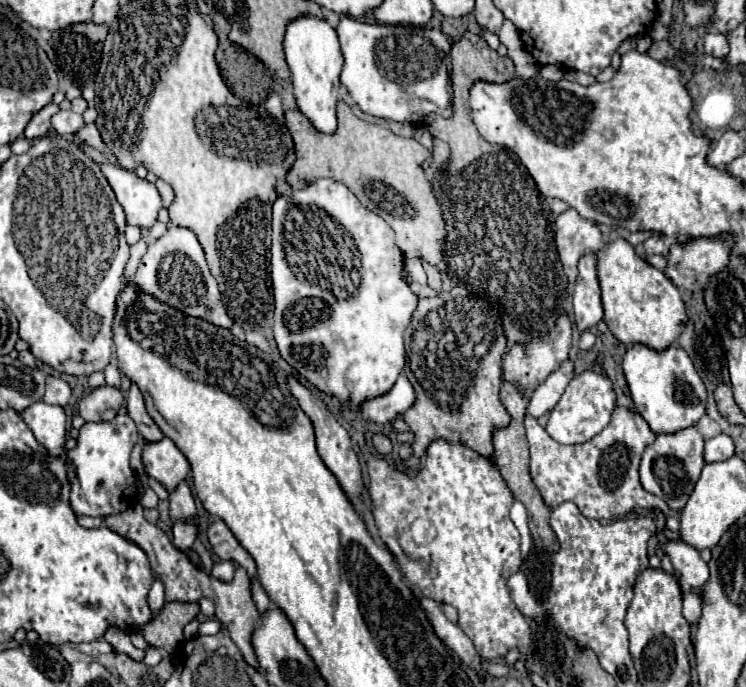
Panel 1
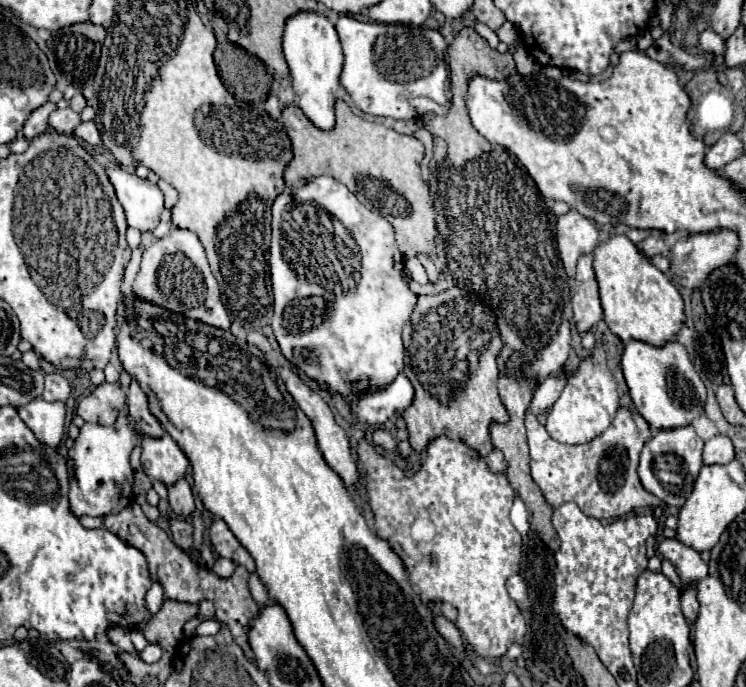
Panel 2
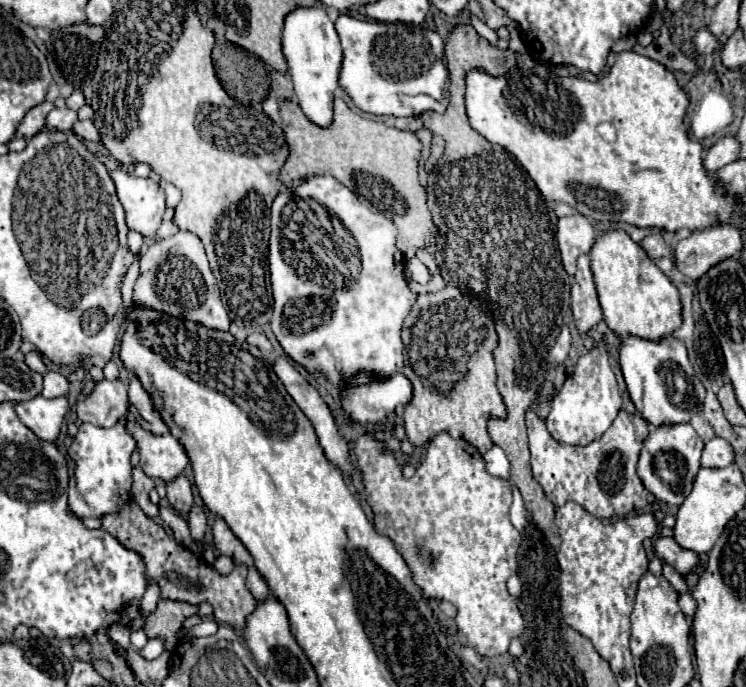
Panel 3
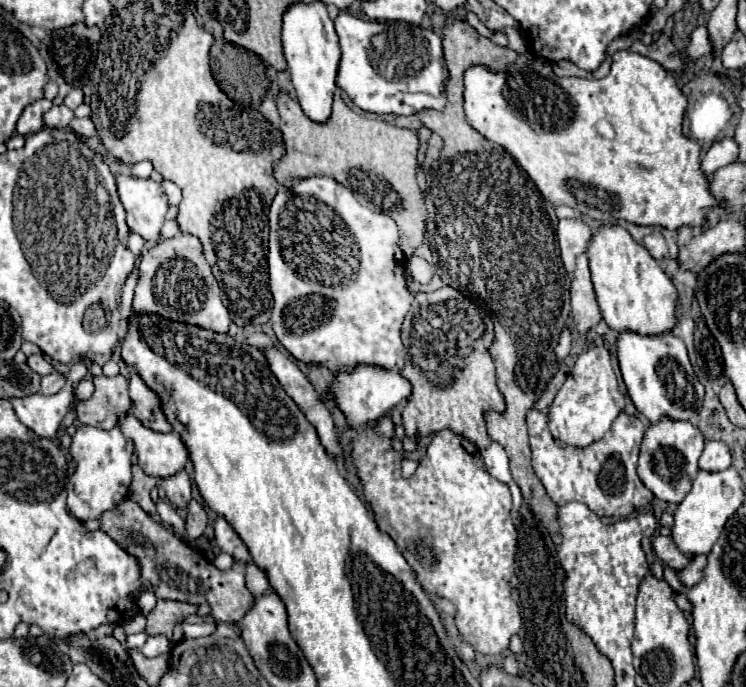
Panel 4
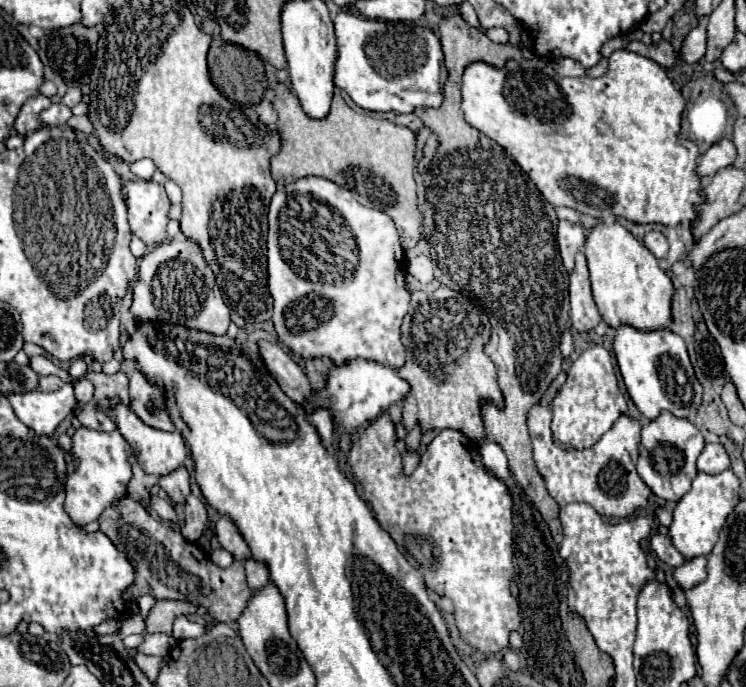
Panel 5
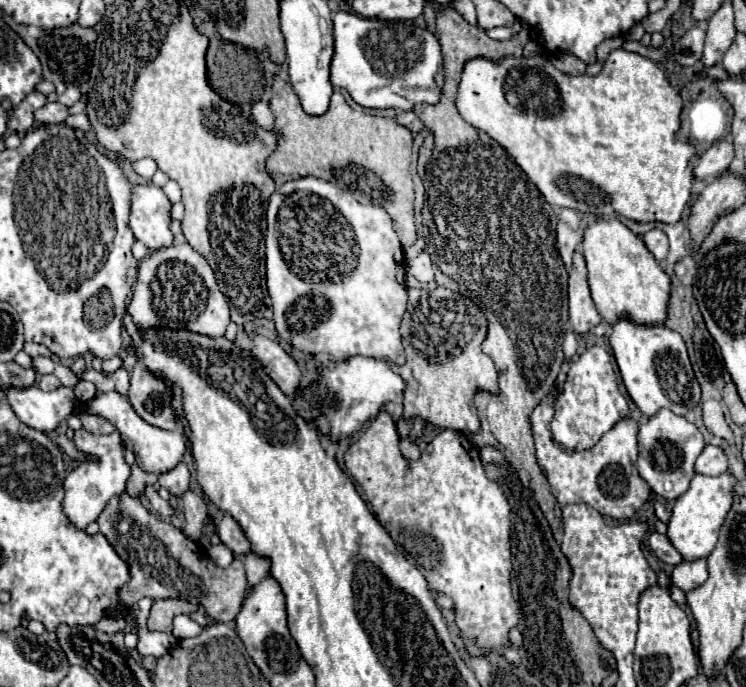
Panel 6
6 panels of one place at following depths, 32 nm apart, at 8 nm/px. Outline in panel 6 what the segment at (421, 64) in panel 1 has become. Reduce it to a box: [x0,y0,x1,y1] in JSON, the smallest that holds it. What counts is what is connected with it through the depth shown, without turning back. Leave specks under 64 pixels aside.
[330,10,440,108]

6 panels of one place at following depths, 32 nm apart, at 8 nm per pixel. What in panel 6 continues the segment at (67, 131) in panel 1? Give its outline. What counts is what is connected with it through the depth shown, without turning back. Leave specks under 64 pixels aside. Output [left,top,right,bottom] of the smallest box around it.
[34,102,68,124]

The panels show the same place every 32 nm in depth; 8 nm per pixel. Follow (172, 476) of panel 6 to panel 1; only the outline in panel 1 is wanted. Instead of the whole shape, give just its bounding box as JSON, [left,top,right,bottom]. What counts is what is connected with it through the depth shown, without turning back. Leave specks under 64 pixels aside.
[170,482,196,520]

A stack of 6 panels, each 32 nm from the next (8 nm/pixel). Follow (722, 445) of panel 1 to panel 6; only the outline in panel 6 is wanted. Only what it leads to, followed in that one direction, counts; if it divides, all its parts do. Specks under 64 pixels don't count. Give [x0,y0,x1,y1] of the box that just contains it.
[694,446,728,476]

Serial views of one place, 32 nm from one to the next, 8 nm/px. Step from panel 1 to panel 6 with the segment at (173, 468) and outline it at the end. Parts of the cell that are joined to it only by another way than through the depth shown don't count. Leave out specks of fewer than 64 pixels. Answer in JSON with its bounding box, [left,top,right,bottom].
[84,392,186,474]

